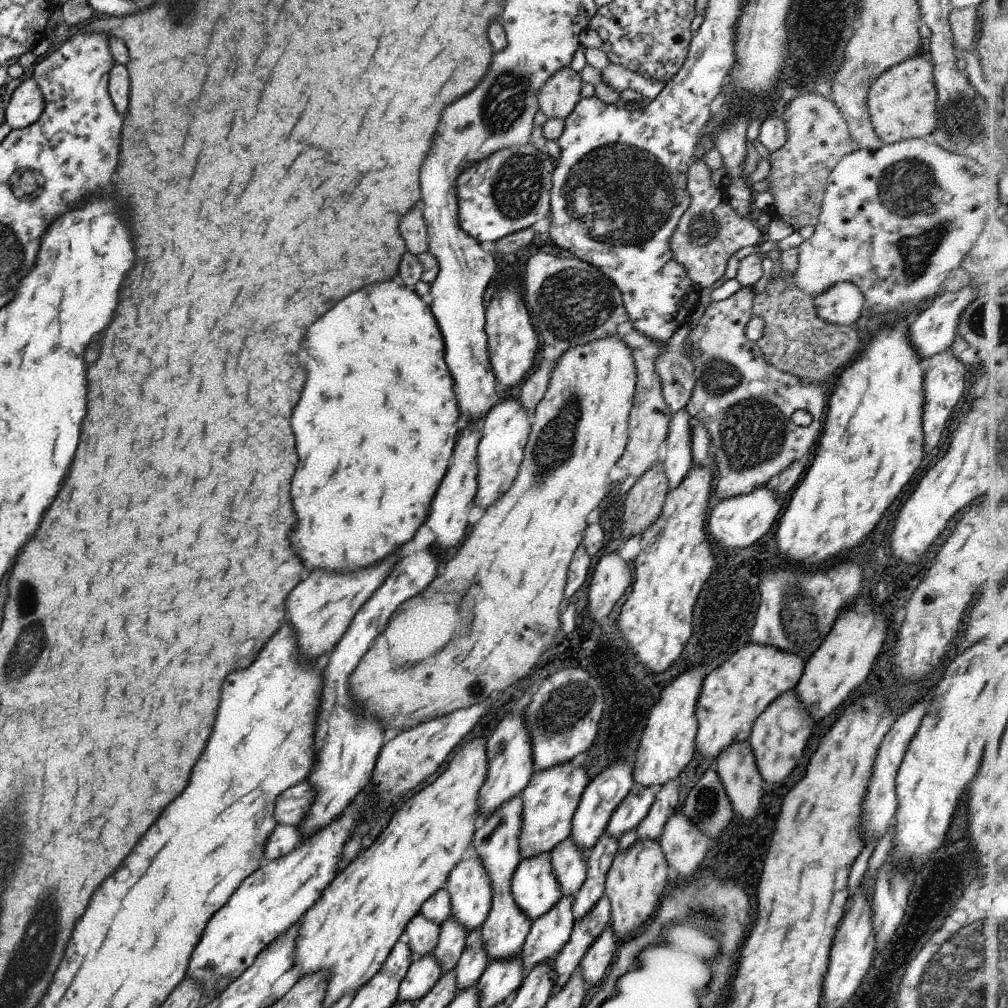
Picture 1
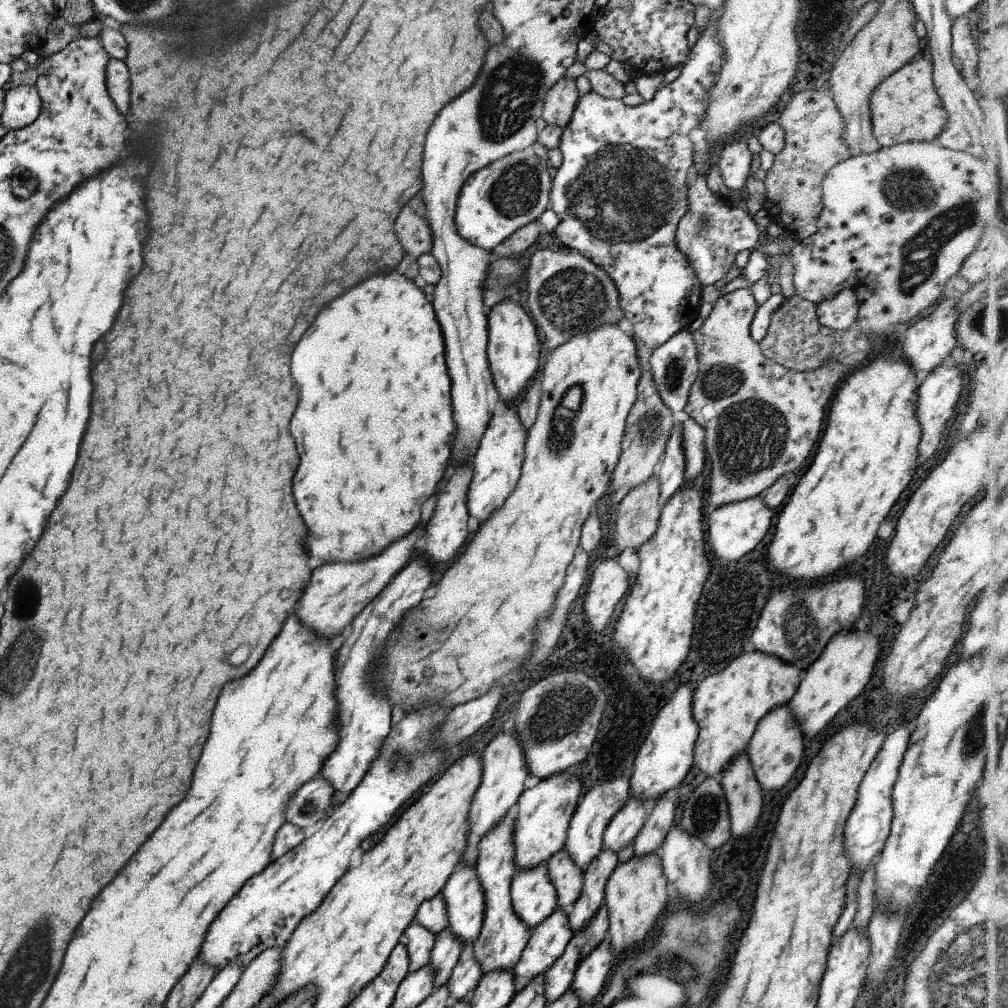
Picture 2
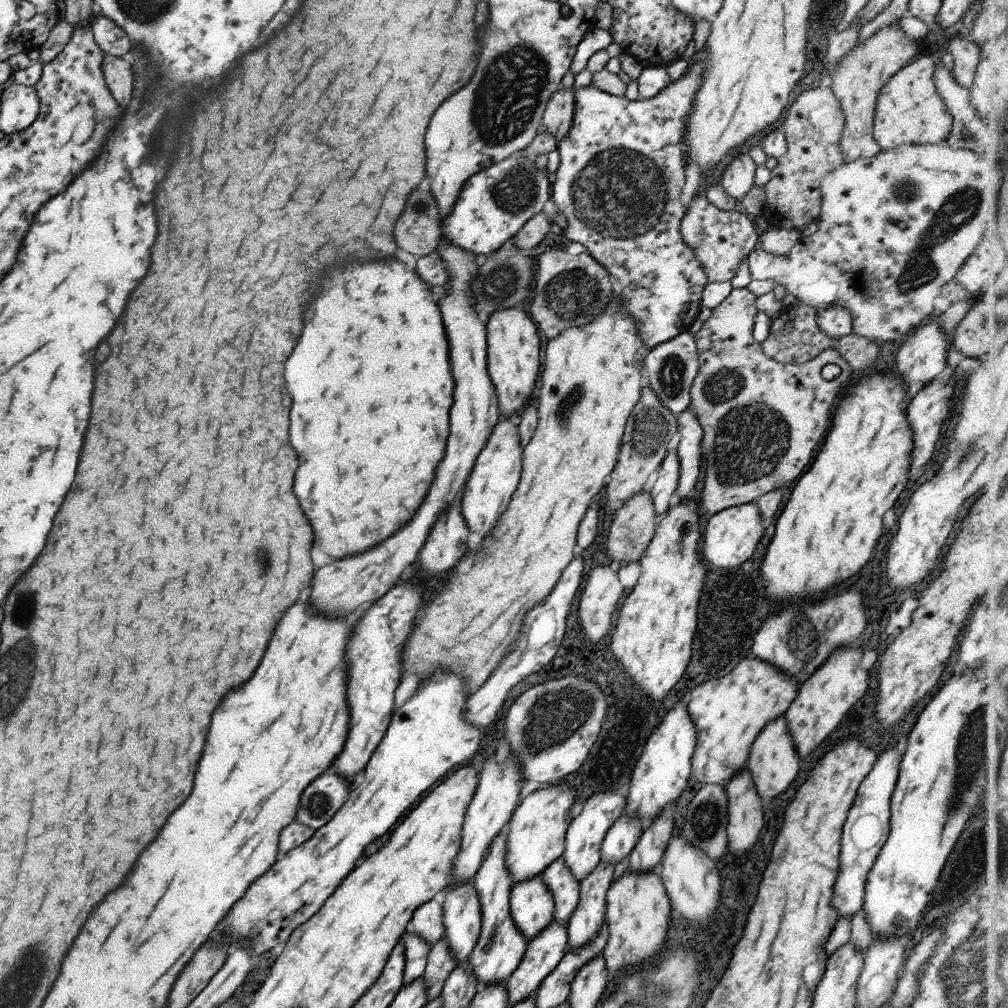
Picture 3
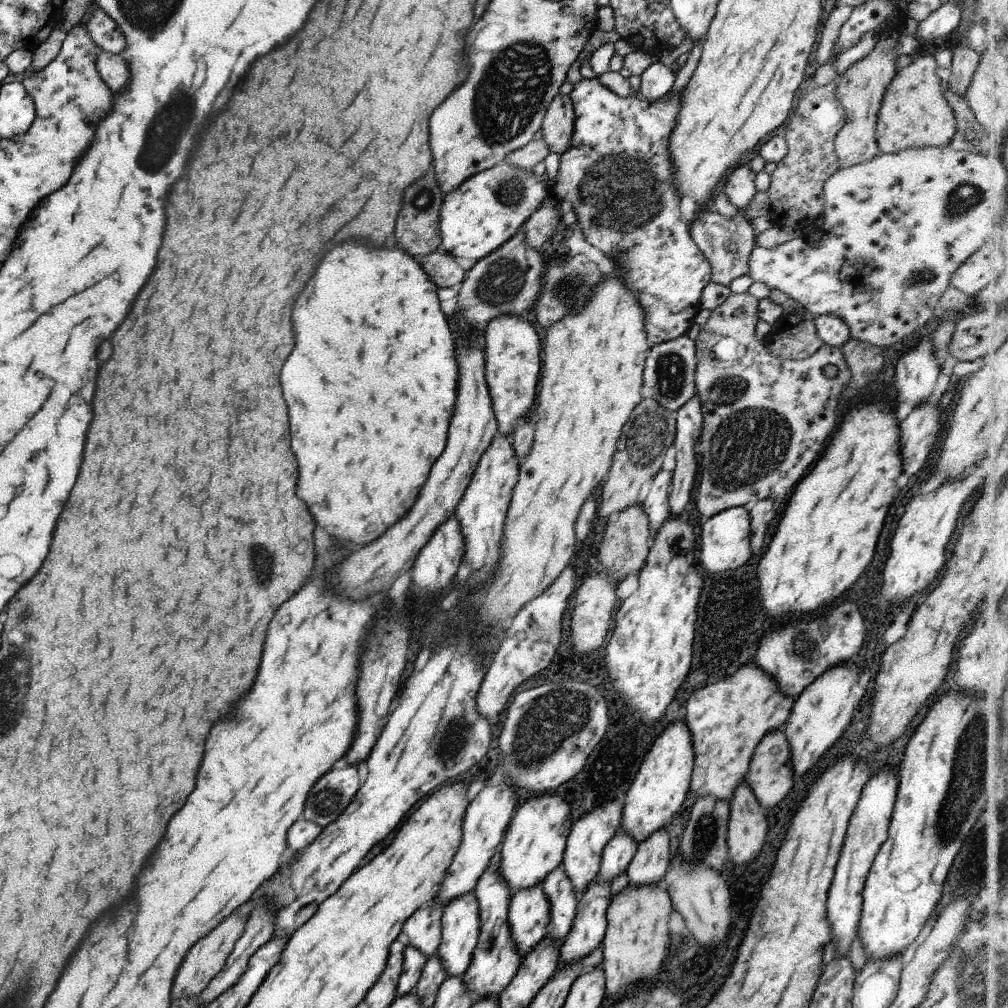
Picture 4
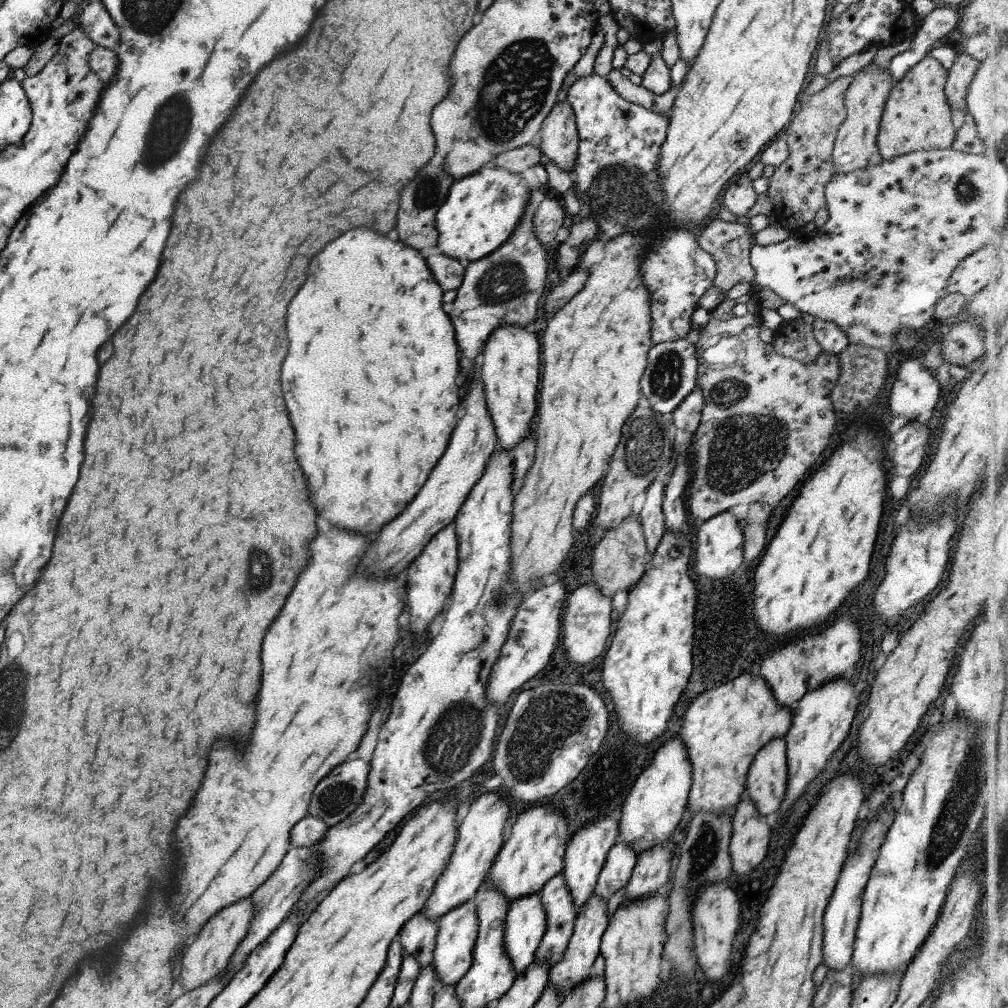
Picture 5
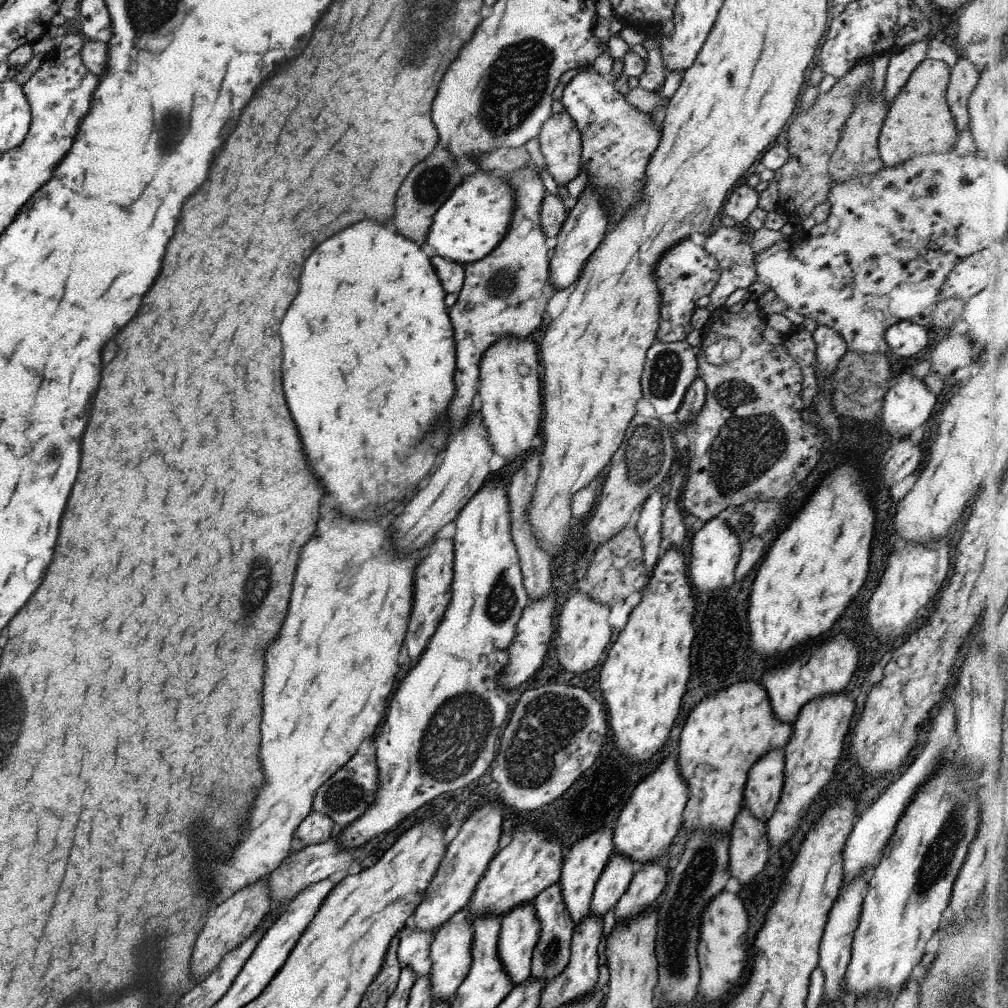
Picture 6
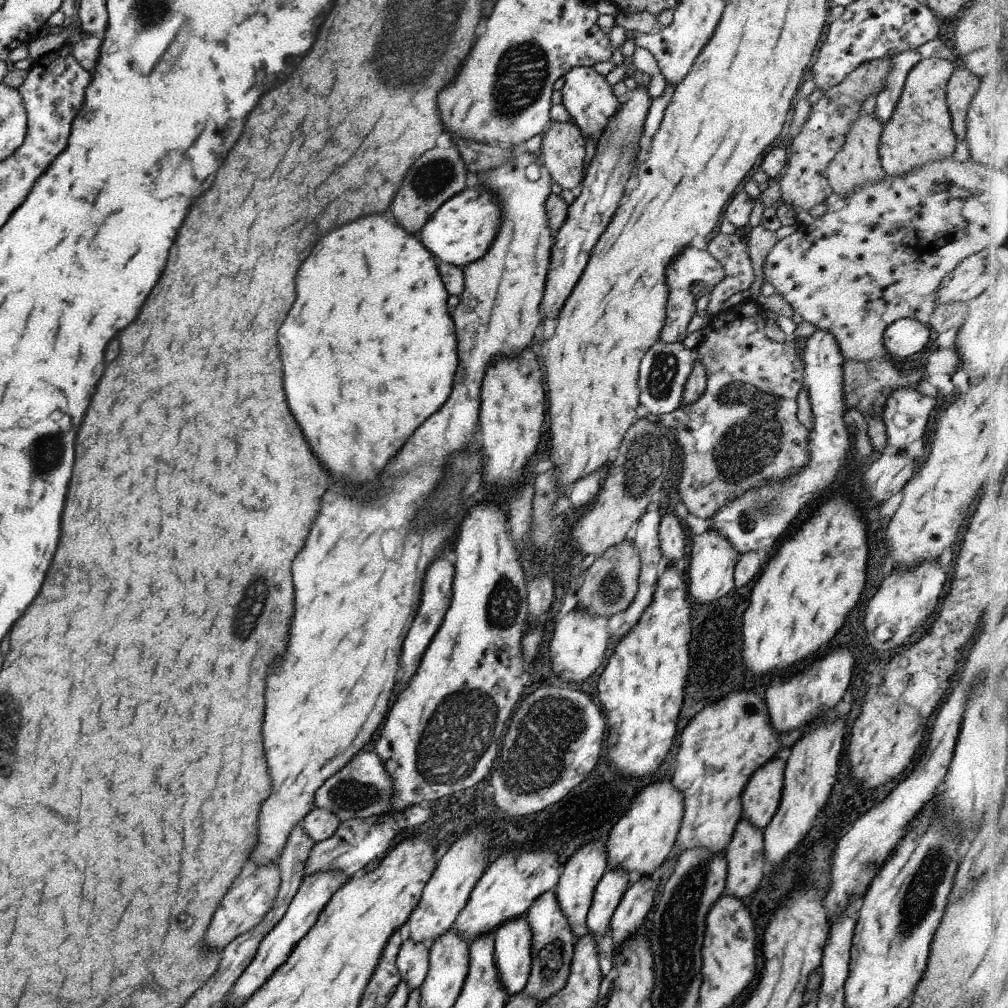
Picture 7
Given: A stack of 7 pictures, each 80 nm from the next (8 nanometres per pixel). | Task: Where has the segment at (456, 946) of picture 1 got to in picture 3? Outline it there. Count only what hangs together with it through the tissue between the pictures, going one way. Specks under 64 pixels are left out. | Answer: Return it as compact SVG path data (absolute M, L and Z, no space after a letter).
M443 939L430 946L425 969L422 975L425 986L425 1000L435 1000L440 994L445 978L455 969L455 960Z

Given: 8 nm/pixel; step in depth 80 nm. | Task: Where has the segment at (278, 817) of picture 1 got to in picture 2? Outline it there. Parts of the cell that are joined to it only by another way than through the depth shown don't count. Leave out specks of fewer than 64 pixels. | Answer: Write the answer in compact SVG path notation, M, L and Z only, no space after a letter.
M309 780L309 782L305 782L289 798L289 802L285 806L285 821L301 829L313 826L319 819L325 819L334 808L331 795L331 786L325 780Z

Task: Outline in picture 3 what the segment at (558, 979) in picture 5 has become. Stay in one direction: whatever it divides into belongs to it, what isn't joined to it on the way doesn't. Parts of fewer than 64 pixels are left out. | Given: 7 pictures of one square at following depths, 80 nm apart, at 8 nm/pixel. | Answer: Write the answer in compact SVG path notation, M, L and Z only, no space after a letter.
M599 861L598 865L579 882L578 901L566 922L568 948L587 944L604 921L605 895L612 883L614 864Z

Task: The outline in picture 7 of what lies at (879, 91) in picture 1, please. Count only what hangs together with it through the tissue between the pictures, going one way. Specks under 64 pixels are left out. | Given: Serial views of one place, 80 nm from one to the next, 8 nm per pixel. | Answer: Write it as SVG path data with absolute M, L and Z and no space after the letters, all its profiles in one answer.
M921 58L907 73L891 116L880 132L878 157L885 177L896 177L930 160L951 157L956 138L946 105L946 82L955 63L940 58Z

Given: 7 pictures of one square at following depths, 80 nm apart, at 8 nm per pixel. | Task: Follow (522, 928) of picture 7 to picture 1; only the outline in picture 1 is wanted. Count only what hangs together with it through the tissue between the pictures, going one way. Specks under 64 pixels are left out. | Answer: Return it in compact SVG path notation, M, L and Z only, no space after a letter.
M550 853L521 859L512 874L510 889L515 904L530 920L547 912L562 895L550 863Z

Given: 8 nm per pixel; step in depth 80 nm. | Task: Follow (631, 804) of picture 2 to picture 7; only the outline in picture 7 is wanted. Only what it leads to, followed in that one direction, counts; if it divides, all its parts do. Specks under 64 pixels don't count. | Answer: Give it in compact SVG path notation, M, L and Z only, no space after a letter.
M608 867L595 885L589 910L586 914L588 932L599 942L607 930L615 906L623 896L632 878L623 869Z

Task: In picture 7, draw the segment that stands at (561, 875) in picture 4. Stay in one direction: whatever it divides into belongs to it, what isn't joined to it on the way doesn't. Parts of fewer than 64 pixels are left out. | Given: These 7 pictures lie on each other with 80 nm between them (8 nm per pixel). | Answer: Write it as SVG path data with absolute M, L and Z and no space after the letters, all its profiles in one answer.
M553 887L542 892L525 912L532 935L530 971L522 993L536 998L538 1004L554 995L565 984L575 941L569 923L560 911L555 889Z

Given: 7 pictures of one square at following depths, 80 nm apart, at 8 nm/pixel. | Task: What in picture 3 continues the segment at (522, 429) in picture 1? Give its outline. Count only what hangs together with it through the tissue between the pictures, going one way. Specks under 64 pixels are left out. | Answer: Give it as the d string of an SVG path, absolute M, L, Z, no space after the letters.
M498 417L483 448L475 457L459 496L460 511L467 528L483 534L483 537L494 528L495 521L505 510L520 477L522 448L516 426L515 418Z

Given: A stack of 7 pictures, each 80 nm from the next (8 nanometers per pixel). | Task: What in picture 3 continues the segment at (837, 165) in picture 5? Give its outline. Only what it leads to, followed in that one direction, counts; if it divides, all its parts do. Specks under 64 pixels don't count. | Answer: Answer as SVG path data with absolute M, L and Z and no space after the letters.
M893 22L875 30L873 36L863 44L857 44L845 52L845 55L835 64L831 74L830 88L833 97L839 102L838 108L844 117L844 126L839 138L839 152L844 163L871 158L880 148L873 139L873 114L875 100L879 90L894 76L904 65L910 63L921 52L920 42L907 38L899 26Z

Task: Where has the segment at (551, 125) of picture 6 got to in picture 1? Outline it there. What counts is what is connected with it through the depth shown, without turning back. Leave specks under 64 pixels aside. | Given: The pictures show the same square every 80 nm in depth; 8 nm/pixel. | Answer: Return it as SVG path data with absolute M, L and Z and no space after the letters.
M569 65L558 68L538 90L538 108L546 118L563 119L580 99L582 80Z

